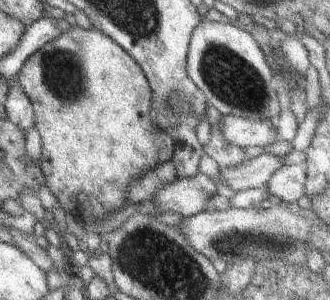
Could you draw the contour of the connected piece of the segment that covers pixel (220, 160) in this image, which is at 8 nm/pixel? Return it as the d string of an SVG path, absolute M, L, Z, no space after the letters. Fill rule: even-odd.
M213 106L205 107L204 117L209 124L209 138L203 142L202 152L212 158L218 168L231 168L246 159L244 148L237 148L223 140L220 131L220 118L222 114Z

